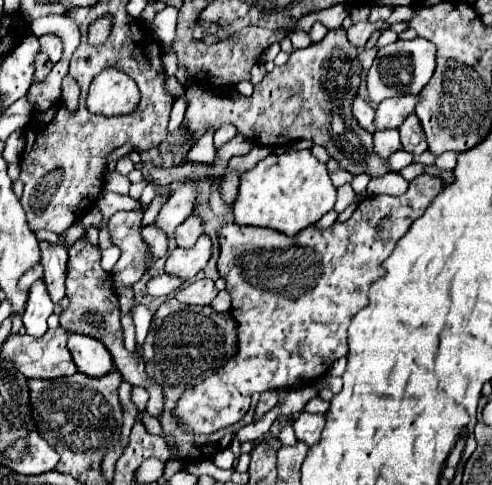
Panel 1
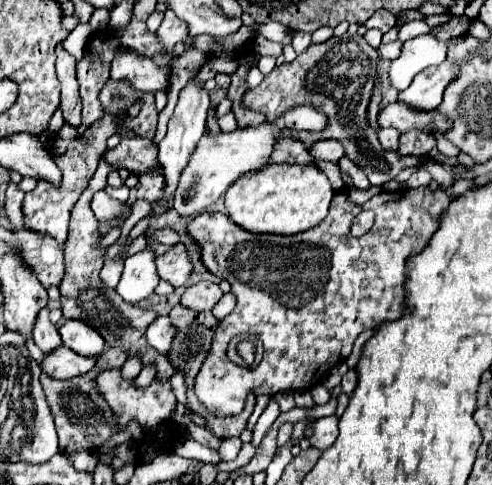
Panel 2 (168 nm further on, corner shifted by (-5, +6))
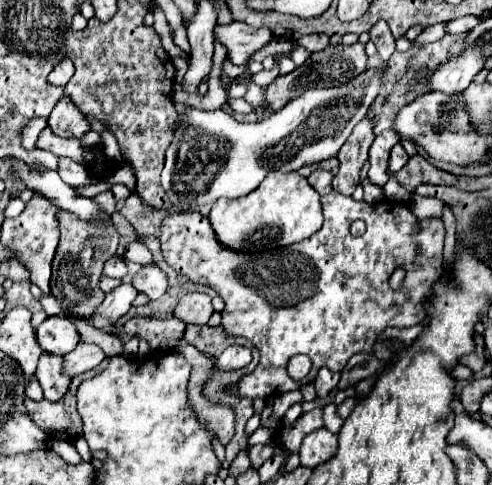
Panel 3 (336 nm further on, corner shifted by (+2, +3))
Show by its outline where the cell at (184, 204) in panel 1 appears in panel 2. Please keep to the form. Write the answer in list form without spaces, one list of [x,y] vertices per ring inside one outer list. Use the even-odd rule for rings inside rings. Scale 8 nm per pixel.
[[[297,105],[295,109],[289,109],[283,117],[275,119],[273,123],[263,123],[259,127],[245,127],[233,133],[221,133],[217,137],[203,135],[199,139],[199,145],[195,147],[195,153],[191,153],[191,161],[185,165],[183,175],[179,177],[175,203],[173,203],[175,211],[181,217],[195,217],[201,211],[205,211],[211,203],[215,203],[227,191],[227,187],[233,185],[239,177],[245,177],[247,173],[259,171],[265,165],[269,165],[273,145],[285,137],[283,135],[285,129],[323,131],[325,127],[327,127],[327,117],[323,111],[315,107]]]

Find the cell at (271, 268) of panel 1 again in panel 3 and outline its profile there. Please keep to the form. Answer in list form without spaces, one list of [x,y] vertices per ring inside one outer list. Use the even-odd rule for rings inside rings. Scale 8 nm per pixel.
[[[330,192],[322,196],[322,212],[324,212],[324,224],[318,232],[314,232],[310,238],[264,252],[238,252],[228,246],[224,246],[216,232],[212,230],[212,224],[208,216],[202,216],[200,212],[180,212],[180,214],[168,214],[162,222],[162,252],[168,262],[178,274],[188,276],[192,282],[208,284],[218,292],[218,296],[224,300],[226,308],[222,310],[222,328],[228,336],[242,336],[252,340],[252,344],[260,350],[260,364],[252,374],[246,374],[228,388],[232,396],[238,398],[268,398],[270,394],[282,394],[288,390],[298,390],[300,386],[312,382],[322,366],[330,368],[332,372],[340,372],[348,358],[356,352],[372,352],[374,340],[378,334],[388,326],[416,326],[424,320],[424,308],[422,300],[430,294],[430,286],[442,272],[442,248],[444,248],[444,224],[440,218],[424,218],[422,230],[416,232],[418,218],[412,214],[410,206],[404,202],[392,202],[392,200],[380,200],[374,204],[368,202],[356,202],[350,196],[344,196],[340,192]],[[362,218],[366,222],[366,232],[358,238],[350,234],[350,224],[354,220]],[[396,266],[402,266],[406,270],[404,286],[402,290],[394,292],[388,286],[388,278]],[[294,354],[306,354],[312,360],[310,374],[294,382],[286,374],[286,362]]]

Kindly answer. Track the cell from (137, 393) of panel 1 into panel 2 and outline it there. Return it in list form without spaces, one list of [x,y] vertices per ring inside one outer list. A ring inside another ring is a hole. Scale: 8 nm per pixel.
[[[147,365],[147,367],[143,367],[143,371],[137,375],[135,383],[137,383],[139,387],[145,387],[145,385],[149,385],[149,383],[155,379],[155,373],[157,373],[155,365]]]

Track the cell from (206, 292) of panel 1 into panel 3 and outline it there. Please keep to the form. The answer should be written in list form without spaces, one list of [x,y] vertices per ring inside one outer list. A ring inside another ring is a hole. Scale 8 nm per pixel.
[[[204,292],[186,294],[174,308],[174,316],[186,324],[206,324],[210,320],[212,312],[214,310],[210,304],[210,296]]]

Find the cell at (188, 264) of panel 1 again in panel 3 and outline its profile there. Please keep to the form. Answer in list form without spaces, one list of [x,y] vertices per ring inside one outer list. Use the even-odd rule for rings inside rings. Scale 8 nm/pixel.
[[[156,264],[142,266],[142,270],[132,278],[132,286],[136,286],[138,292],[148,294],[150,300],[158,300],[168,288],[168,276]]]

